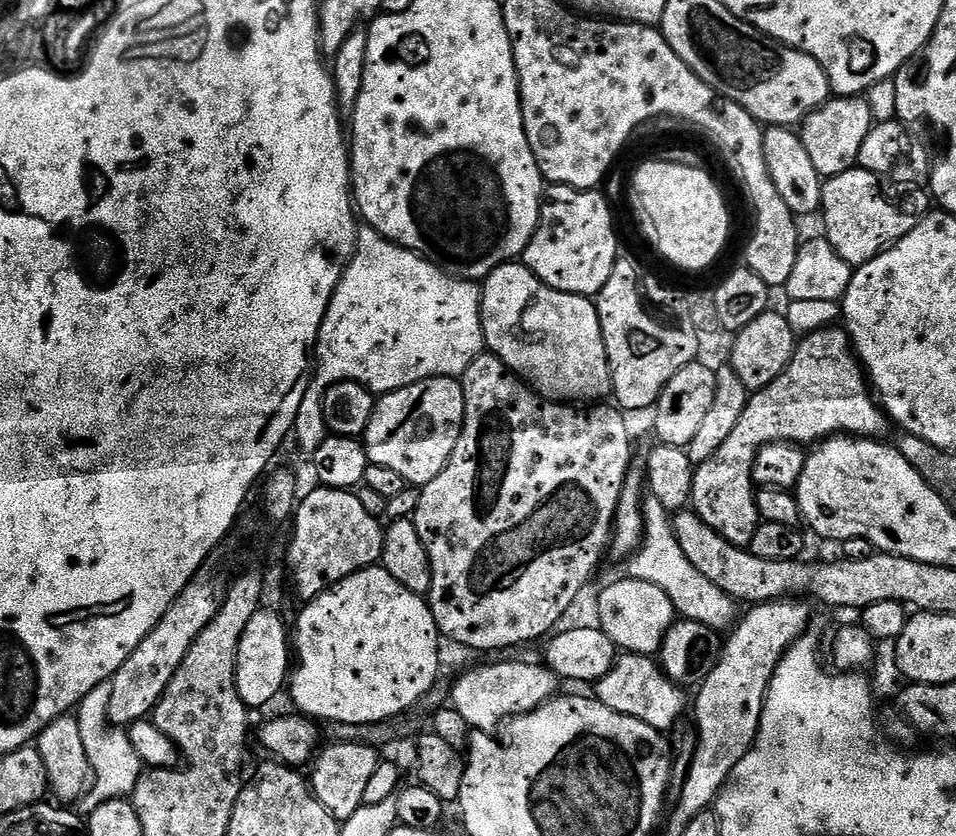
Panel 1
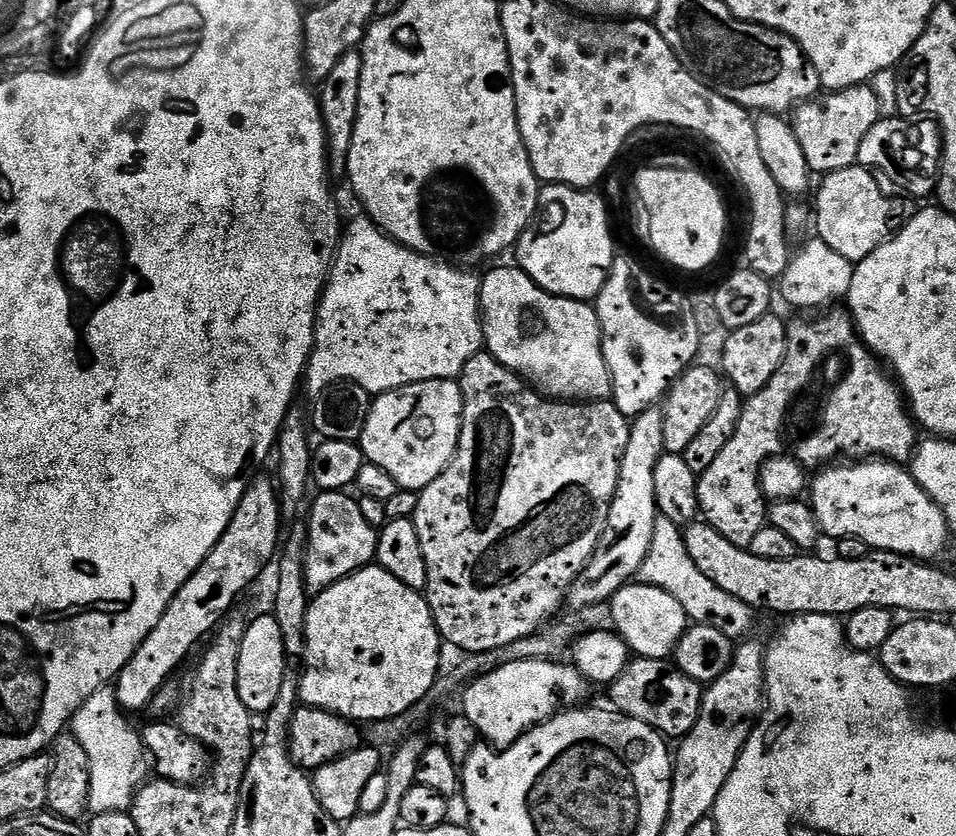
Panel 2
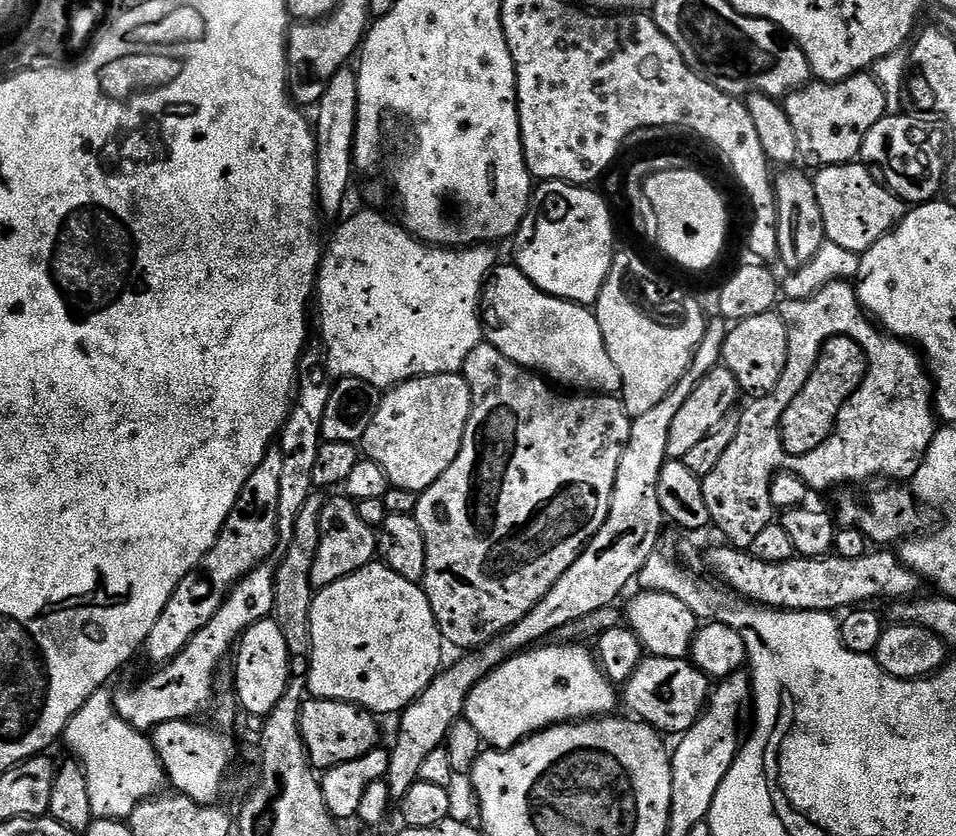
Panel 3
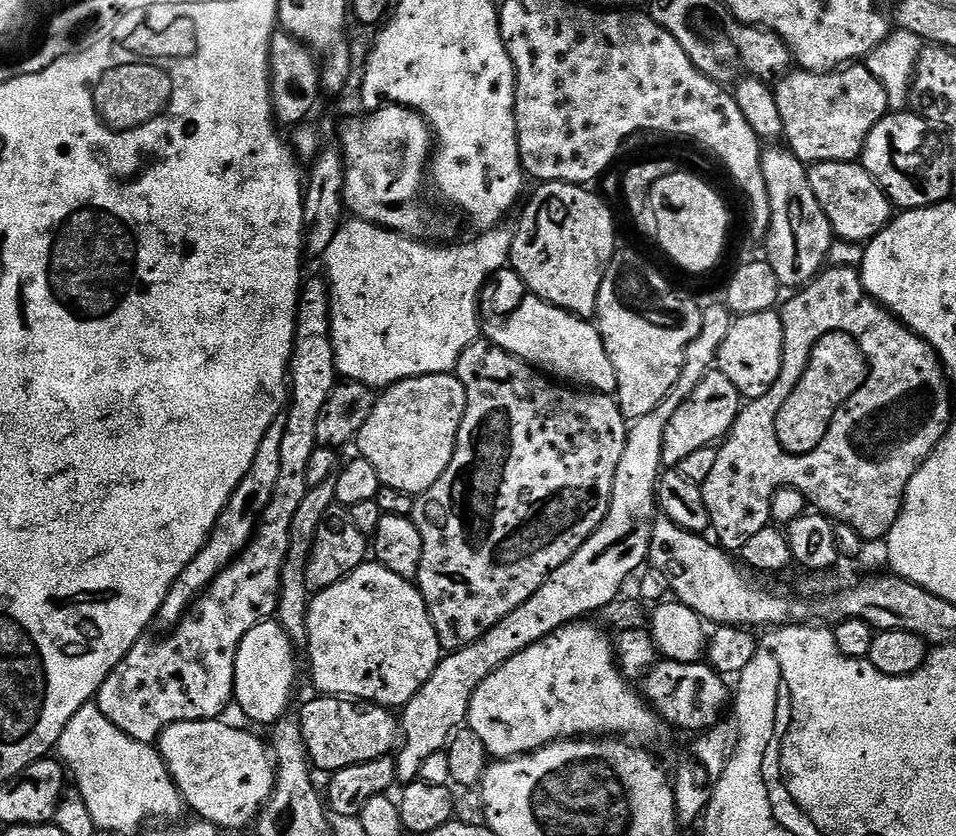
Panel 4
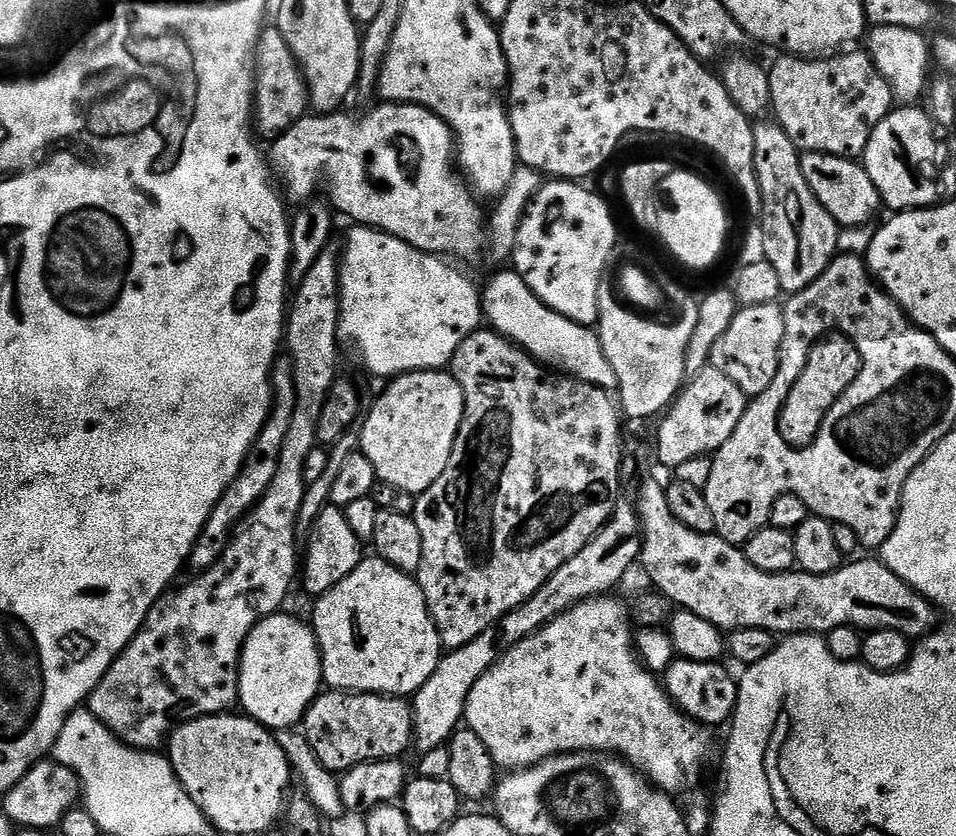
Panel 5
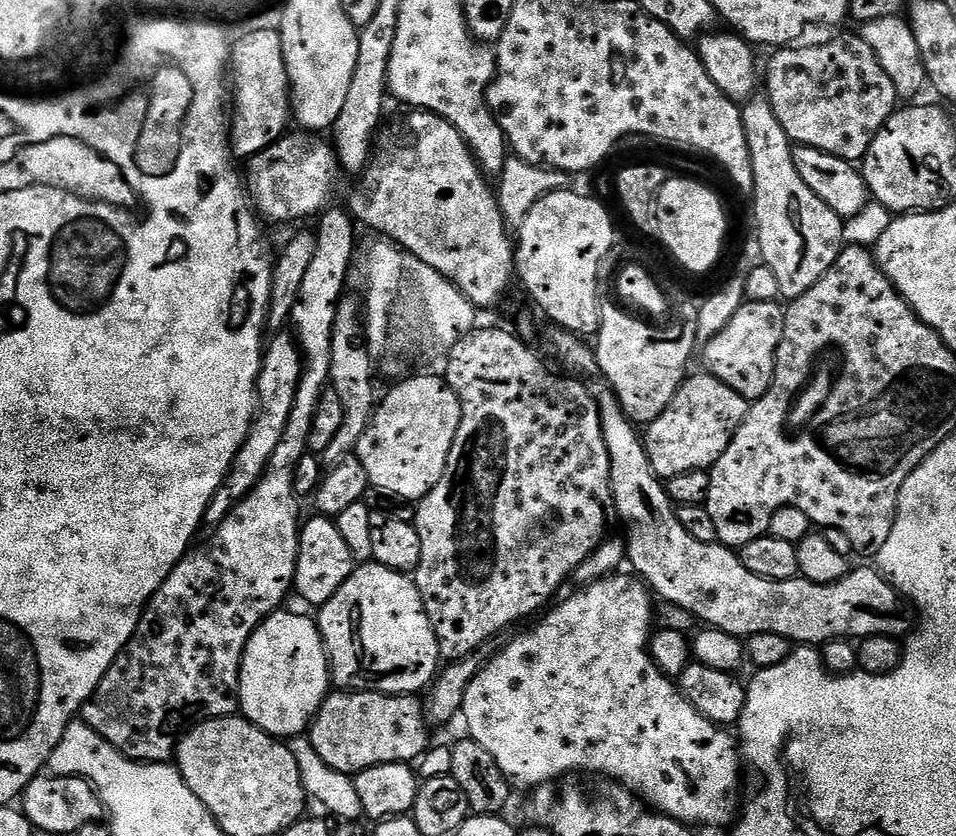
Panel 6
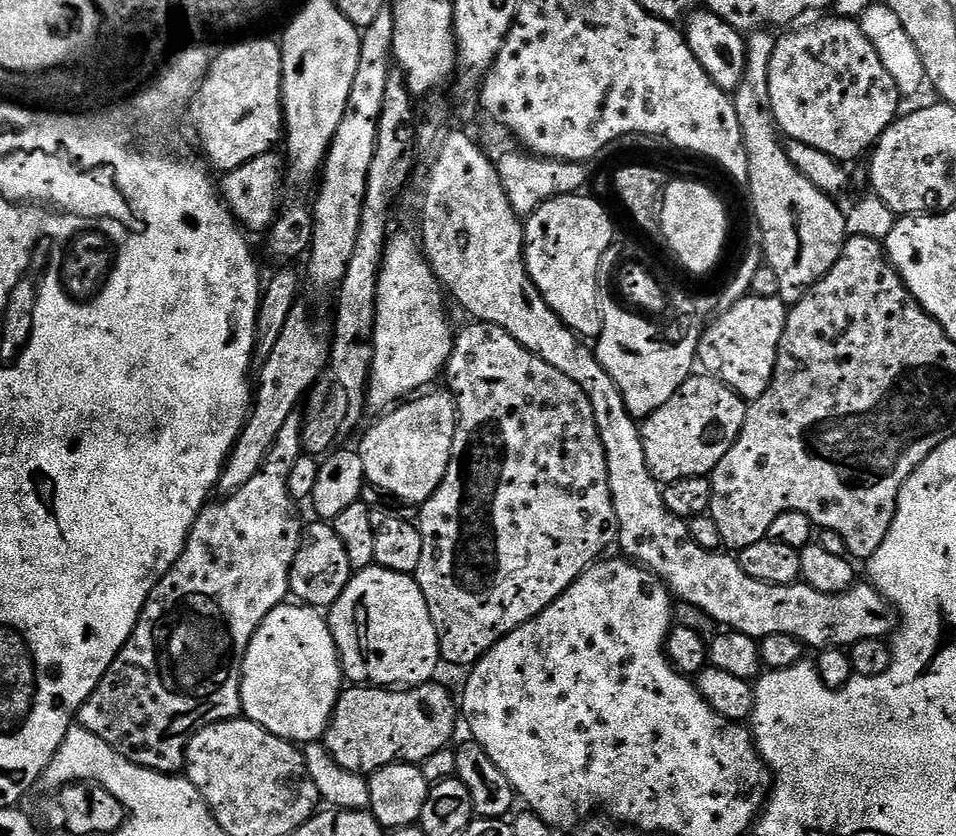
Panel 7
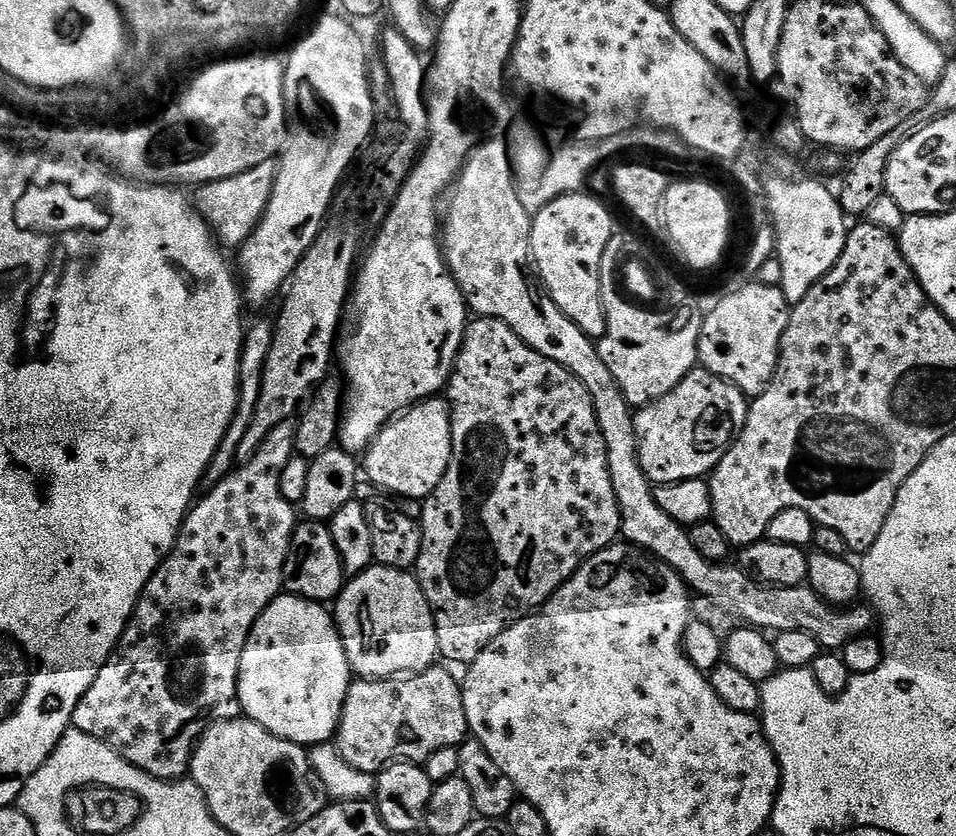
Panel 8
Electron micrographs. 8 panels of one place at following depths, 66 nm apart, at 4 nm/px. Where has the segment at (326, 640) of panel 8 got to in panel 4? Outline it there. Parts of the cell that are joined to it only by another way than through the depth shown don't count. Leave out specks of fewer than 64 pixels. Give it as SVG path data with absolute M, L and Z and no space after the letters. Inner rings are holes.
M269 618L259 624L255 624L242 638L240 649L236 655L236 691L235 703L240 703L240 708L256 724L272 726L280 720L289 710L288 703L292 700L292 691L296 688L296 656L291 638L284 632L281 624L275 619Z

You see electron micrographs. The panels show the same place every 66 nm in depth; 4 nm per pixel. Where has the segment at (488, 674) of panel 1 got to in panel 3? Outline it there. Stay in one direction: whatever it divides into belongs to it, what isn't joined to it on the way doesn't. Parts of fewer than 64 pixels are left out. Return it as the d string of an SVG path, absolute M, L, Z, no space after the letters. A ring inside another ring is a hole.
M548 642L510 657L506 663L499 664L492 673L478 681L470 690L463 719L468 720L470 726L474 726L474 730L478 730L481 741L489 749L513 748L521 740L543 732L545 728L552 728L555 724L591 720L617 711L617 685L609 682L608 675L600 669L599 659L589 649L588 653L580 644L552 643Z

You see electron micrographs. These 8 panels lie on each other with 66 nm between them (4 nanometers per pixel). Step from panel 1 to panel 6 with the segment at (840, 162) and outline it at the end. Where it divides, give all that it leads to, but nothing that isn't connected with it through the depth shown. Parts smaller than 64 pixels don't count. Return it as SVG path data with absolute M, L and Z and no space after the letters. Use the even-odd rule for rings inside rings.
M860 34L809 48L784 46L766 68L766 95L793 145L805 144L843 160L863 161L882 126L897 111L894 83Z

